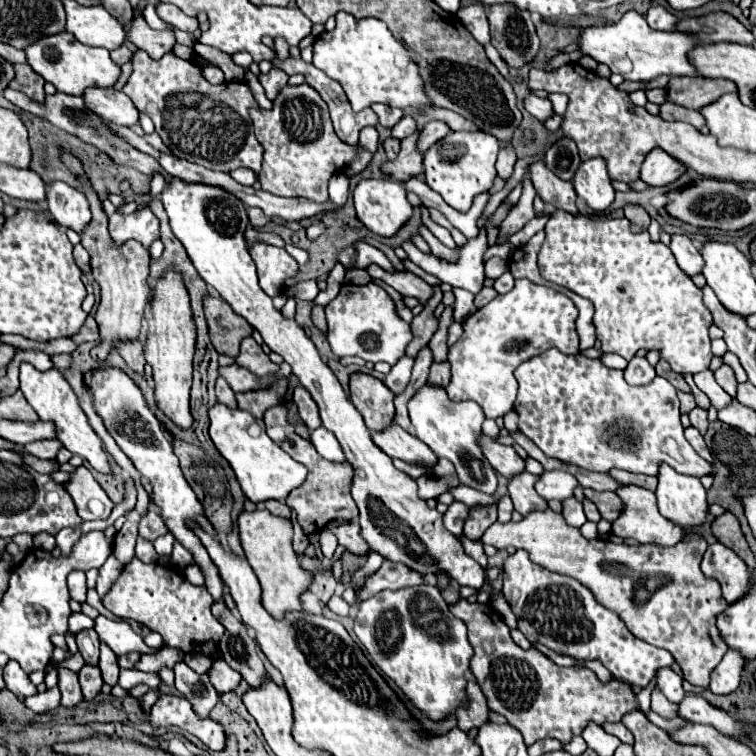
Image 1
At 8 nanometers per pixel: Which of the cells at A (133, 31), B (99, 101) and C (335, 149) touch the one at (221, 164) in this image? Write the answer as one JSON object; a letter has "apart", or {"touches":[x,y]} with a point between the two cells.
{"A":{"touches":[151,56]},"B":{"touches":[131,101]},"C":{"touches":[256,138]}}

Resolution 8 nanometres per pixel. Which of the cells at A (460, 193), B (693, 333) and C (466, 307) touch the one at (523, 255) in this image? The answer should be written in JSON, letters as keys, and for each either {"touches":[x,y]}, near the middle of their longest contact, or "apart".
{"A":"apart","B":{"touches":[537,263]},"C":"apart"}

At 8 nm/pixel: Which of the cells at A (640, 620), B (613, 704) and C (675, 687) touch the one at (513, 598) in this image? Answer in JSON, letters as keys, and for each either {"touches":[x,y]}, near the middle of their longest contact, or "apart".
{"A":{"touches":[598,601]},"B":{"touches":[622,679]},"C":{"touches":[660,668]}}

